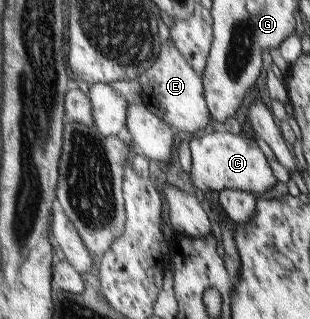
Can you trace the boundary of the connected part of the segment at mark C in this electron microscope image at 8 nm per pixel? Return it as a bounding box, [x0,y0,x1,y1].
[188,129,278,197]

